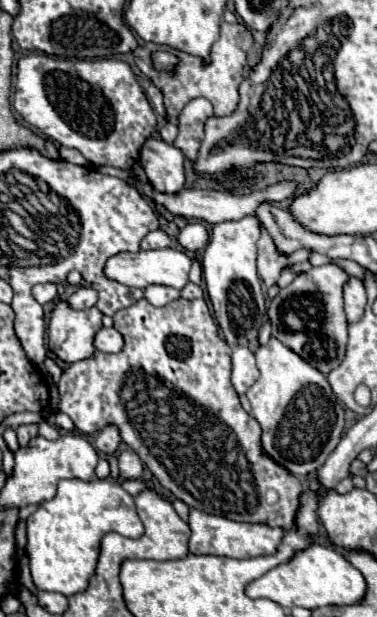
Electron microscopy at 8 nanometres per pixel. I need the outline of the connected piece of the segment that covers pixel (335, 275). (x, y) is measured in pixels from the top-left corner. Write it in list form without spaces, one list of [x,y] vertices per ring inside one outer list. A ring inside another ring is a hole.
[[[326,264],[312,268],[294,278],[294,282],[278,292],[268,306],[268,318],[272,324],[272,336],[302,356],[310,366],[328,374],[344,360],[346,352],[346,314],[342,304],[342,288],[348,274],[338,266]]]

